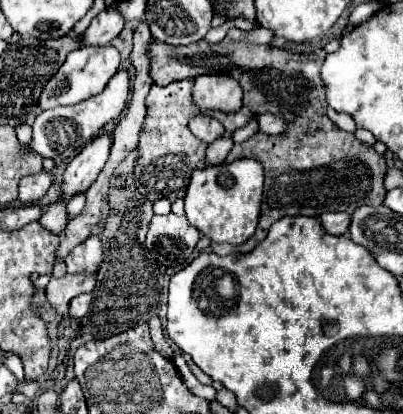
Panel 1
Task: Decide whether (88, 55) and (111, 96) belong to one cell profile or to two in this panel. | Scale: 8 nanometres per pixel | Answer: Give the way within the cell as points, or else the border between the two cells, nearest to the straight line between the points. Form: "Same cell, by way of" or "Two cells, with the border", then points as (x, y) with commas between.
Two cells, with the border (39, 112), (59, 106), (74, 106), (84, 102), (86, 99), (98, 96), (103, 92), (109, 80), (120, 70)

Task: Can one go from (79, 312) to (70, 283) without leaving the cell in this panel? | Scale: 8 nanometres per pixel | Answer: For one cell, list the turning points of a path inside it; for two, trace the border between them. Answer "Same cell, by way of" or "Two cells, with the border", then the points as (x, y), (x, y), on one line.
Two cells, with the border (70, 317), (69, 308), (71, 300), (73, 298), (76, 298), (77, 296), (80, 296), (81, 294), (92, 293)

